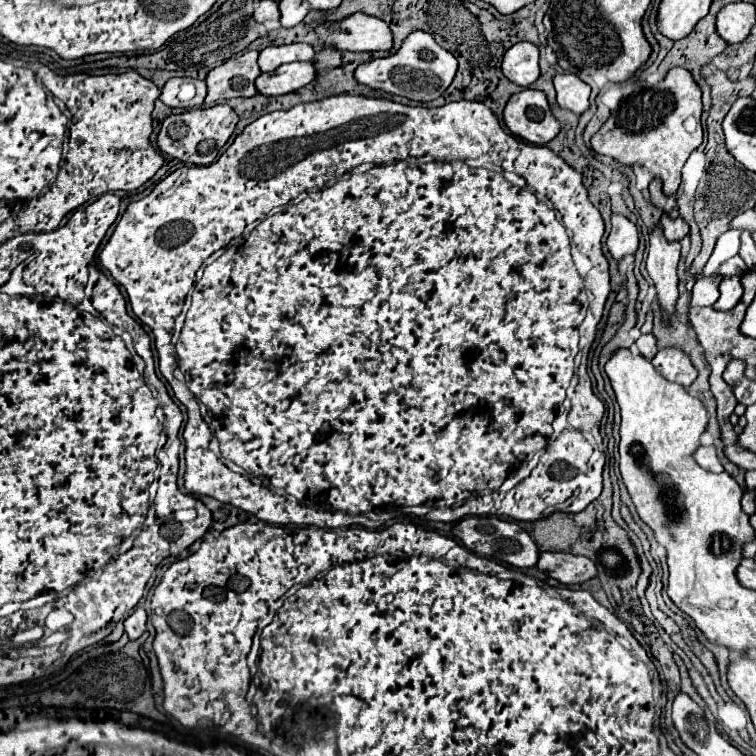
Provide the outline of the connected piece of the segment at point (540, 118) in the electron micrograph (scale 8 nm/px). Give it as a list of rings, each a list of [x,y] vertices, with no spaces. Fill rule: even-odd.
[[[531,88],[511,96],[503,116],[505,116],[507,128],[515,136],[531,144],[543,146],[551,142],[561,130],[559,120],[549,110],[545,94]]]

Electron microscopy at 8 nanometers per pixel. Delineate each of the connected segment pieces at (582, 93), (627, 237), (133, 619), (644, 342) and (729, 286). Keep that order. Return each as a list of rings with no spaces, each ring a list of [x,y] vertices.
[[[557,74],[553,82],[557,90],[557,102],[561,108],[567,108],[575,114],[583,114],[589,108],[591,88],[577,74]]]
[[[613,214],[613,228],[607,238],[607,248],[613,254],[613,258],[621,260],[623,256],[631,254],[637,250],[637,226],[627,220],[623,214]]]
[[[137,608],[127,620],[125,620],[125,632],[129,640],[137,640],[147,628],[147,612],[145,608]]]
[[[643,334],[635,344],[637,344],[639,352],[641,352],[647,360],[653,360],[653,356],[657,354],[657,344],[655,344],[655,336],[653,336],[653,334]]]
[[[731,276],[731,278],[723,278],[721,280],[721,298],[717,300],[717,304],[713,306],[715,310],[731,310],[743,294],[743,286],[741,286],[741,276]]]

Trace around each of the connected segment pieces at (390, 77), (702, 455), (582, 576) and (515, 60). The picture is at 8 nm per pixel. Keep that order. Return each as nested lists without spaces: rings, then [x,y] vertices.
[[[417,30],[405,38],[399,52],[361,64],[355,70],[355,78],[357,82],[367,84],[375,90],[397,94],[413,102],[433,102],[449,88],[455,72],[457,72],[457,58],[445,48],[441,48],[429,32]]]
[[[701,446],[695,452],[695,460],[701,468],[705,468],[709,472],[723,472],[725,470],[721,460],[717,458],[717,448],[713,448],[713,446]]]
[[[541,552],[537,568],[567,586],[583,584],[597,576],[597,566],[593,560],[569,552]]]
[[[517,42],[503,56],[503,74],[523,88],[539,78],[539,48],[531,42]]]

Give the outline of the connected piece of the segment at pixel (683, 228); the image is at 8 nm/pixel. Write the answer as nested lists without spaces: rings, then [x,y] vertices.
[[[667,214],[661,216],[661,226],[667,240],[681,240],[689,234],[689,224],[683,218],[669,218]]]

